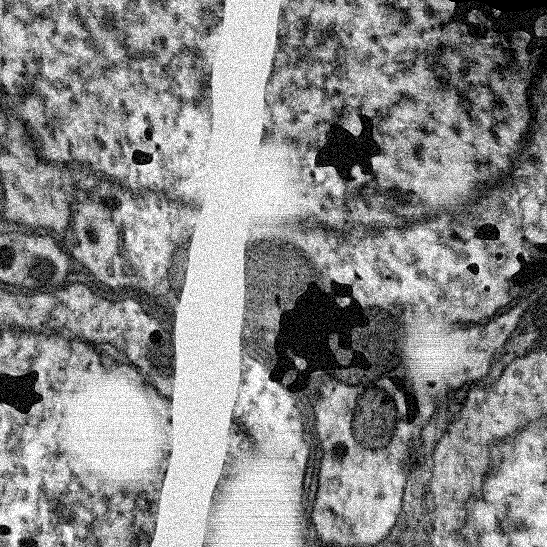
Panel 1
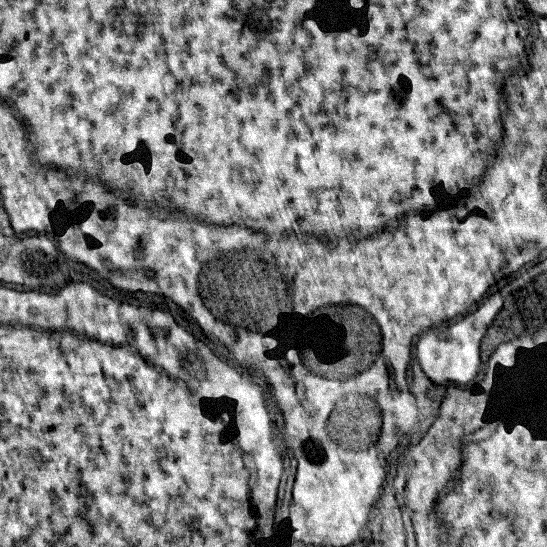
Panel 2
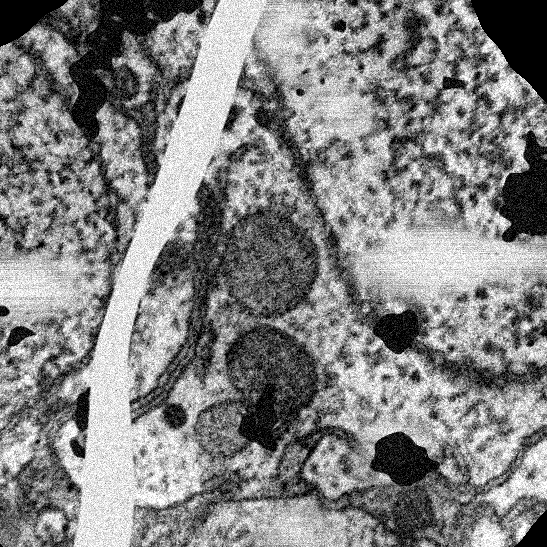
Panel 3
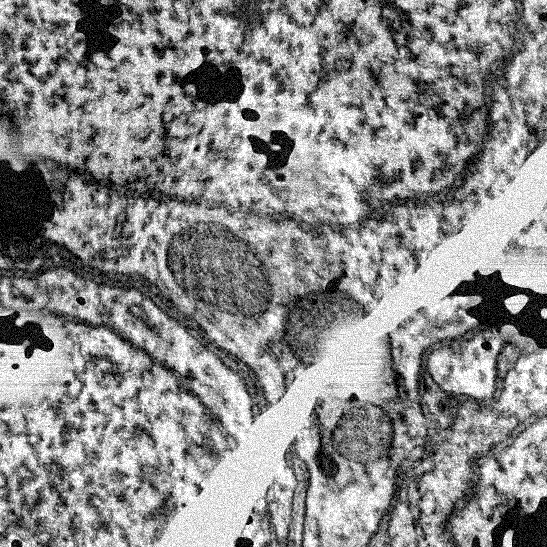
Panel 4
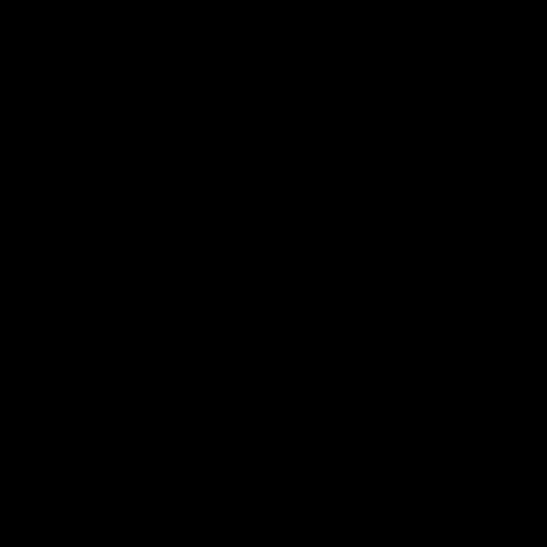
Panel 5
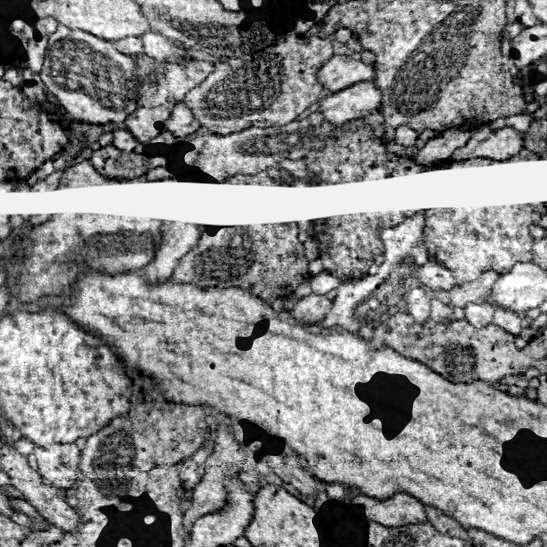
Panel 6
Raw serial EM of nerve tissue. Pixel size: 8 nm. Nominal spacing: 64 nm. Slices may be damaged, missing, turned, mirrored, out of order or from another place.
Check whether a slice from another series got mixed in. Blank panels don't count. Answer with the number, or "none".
6

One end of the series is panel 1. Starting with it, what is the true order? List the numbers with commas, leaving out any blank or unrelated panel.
1, 3, 2, 4

